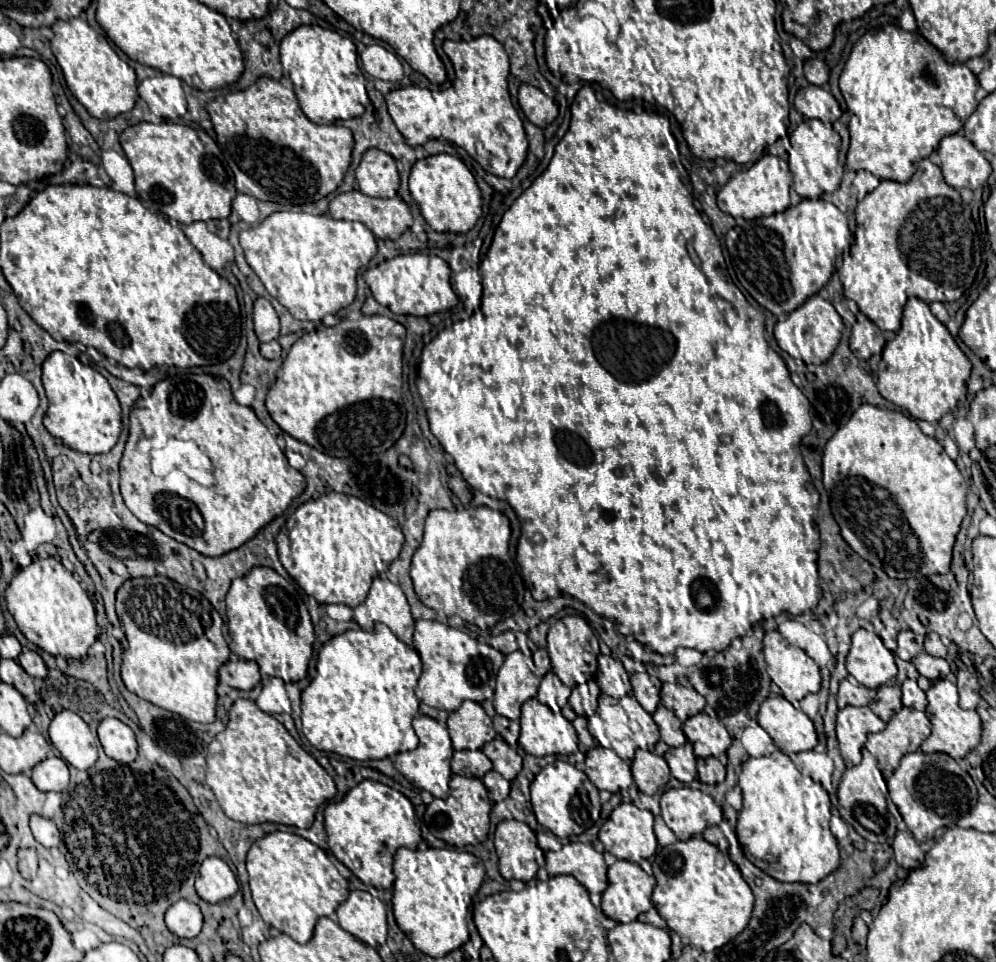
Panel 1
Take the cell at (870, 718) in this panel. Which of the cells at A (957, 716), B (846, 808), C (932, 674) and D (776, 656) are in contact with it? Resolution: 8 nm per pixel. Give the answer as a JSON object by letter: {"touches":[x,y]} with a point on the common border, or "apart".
{"A":"apart","B":{"touches":[861,758]},"C":"apart","D":"apart"}

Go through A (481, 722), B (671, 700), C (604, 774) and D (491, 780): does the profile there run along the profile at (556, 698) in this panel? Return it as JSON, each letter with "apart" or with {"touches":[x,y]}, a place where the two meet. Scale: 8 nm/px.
{"A":"apart","B":"apart","C":"apart","D":"apart"}

